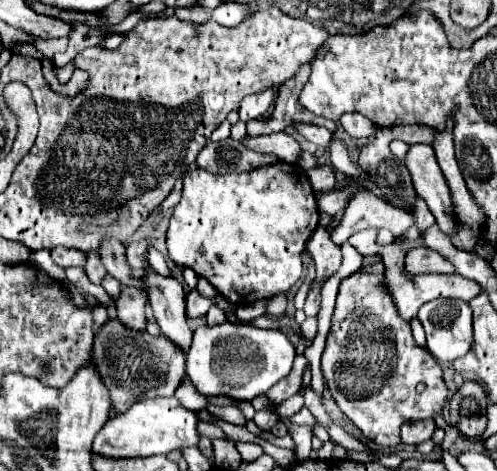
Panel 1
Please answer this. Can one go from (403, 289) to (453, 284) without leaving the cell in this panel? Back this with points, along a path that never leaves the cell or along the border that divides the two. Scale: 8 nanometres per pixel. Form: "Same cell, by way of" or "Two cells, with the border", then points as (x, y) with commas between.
Same cell, by way of (428, 293)

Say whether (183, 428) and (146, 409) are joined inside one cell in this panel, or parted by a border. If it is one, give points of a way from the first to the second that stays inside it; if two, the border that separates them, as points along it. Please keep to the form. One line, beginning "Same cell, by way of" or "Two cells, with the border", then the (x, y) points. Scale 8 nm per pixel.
Same cell, by way of (165, 416)

